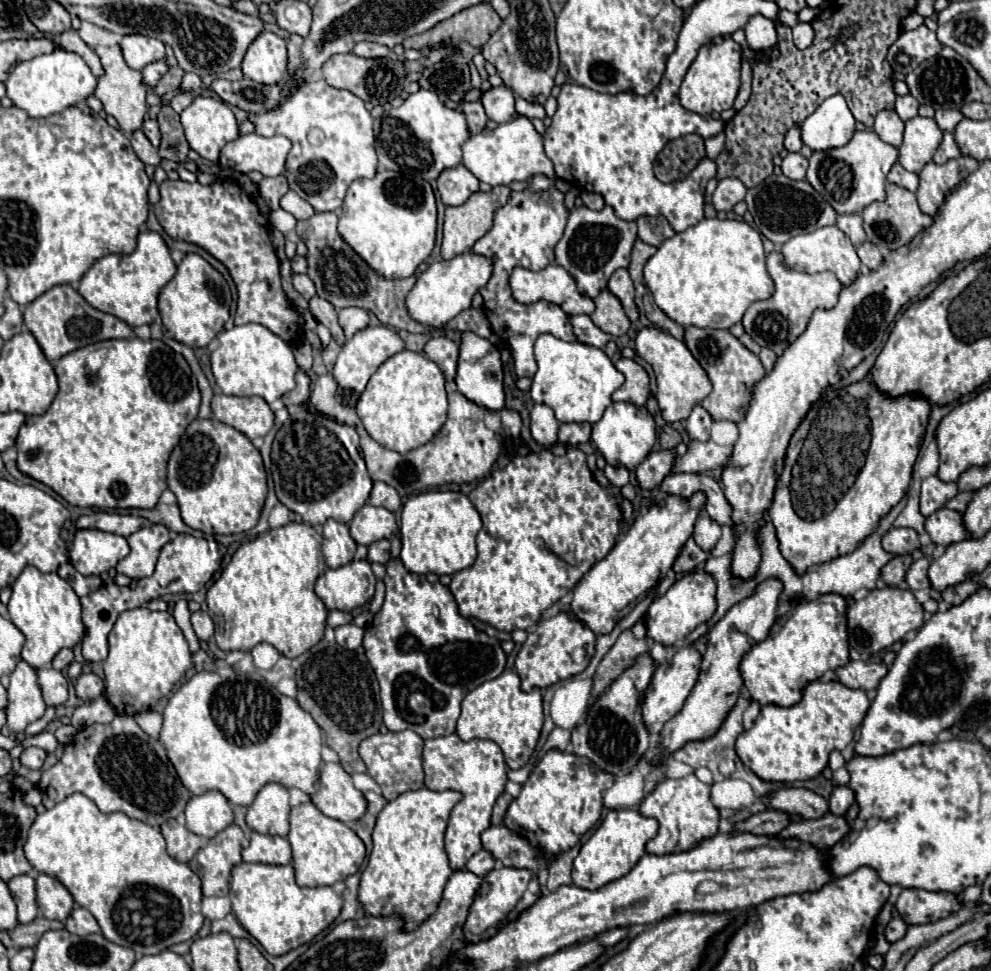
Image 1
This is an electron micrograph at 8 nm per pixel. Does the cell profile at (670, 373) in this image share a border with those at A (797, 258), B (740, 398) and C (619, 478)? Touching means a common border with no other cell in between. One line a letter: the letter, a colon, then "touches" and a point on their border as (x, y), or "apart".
A: apart
B: touches (701, 367)
C: apart

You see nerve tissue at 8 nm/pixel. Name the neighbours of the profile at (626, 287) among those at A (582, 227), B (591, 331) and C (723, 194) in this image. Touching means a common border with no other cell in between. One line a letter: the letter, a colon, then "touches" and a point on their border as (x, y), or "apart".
A: touches (613, 272)
B: apart
C: apart

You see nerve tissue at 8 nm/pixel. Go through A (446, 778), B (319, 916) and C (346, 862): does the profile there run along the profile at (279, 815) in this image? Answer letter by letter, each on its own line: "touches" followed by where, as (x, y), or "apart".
A: apart
B: apart
C: touches (288, 824)

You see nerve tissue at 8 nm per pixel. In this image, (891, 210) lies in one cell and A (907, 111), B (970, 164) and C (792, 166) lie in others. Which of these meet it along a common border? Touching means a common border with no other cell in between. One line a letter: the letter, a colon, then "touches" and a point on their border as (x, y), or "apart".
A: apart
B: touches (919, 207)
C: apart

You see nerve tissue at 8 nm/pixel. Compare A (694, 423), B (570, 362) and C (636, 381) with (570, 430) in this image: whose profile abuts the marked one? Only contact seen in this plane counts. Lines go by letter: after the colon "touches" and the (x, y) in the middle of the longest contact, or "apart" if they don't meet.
A: apart
B: touches (576, 422)
C: apart

